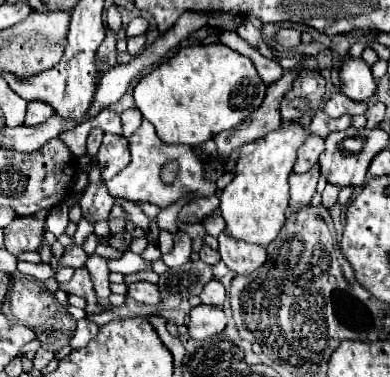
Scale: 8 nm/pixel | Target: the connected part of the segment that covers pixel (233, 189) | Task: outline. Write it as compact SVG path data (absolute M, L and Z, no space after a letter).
M291 121L239 149L233 179L219 195L221 213L231 237L263 247L277 237L279 229L285 225L285 211L289 207L287 179L295 165L295 153L307 137L309 131L297 121Z

